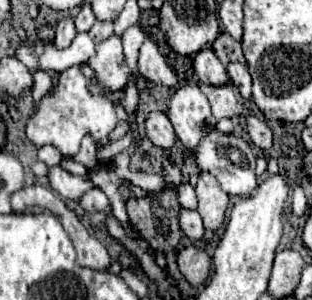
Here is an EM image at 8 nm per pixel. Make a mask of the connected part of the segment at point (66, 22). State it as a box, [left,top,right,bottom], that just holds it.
[54,16,76,50]

